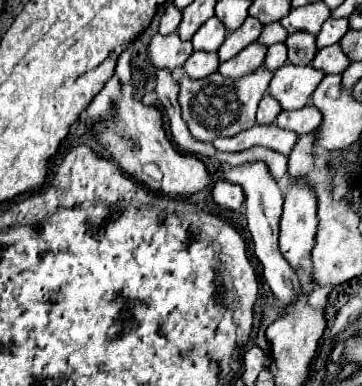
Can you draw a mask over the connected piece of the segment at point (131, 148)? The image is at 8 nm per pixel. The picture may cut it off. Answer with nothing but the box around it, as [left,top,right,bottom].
[95,72,211,198]

